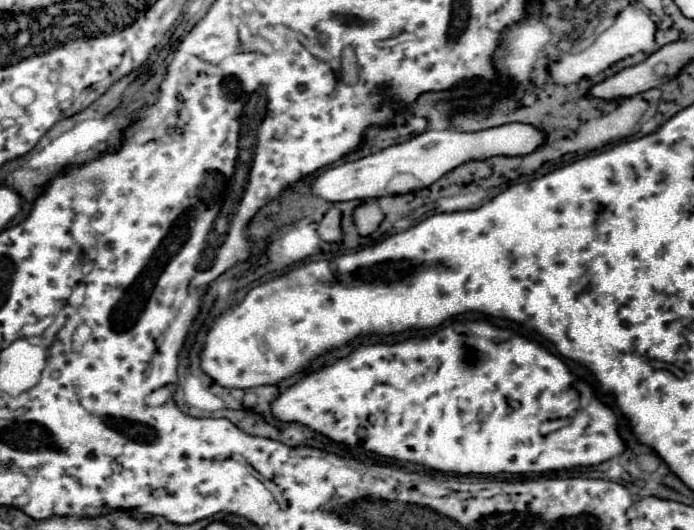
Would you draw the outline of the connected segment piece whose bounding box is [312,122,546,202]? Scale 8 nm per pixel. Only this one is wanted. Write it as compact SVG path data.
M504 124L480 132L460 130L426 130L404 144L390 146L378 154L370 154L356 162L346 162L334 168L326 168L312 182L312 192L330 202L382 198L394 194L408 194L428 188L444 174L470 160L488 160L492 156L526 156L538 150L546 142L546 132L532 124Z

